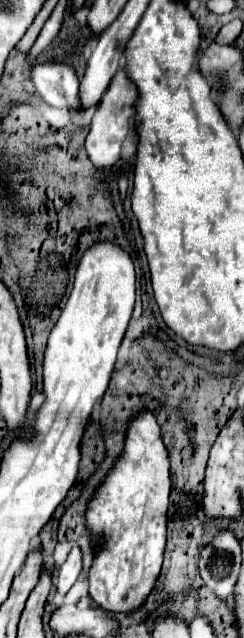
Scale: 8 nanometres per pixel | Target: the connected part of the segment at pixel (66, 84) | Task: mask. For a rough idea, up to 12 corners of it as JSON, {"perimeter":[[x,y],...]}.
{"perimeter":[[33,63],[39,97],[77,109],[79,79],[69,63]]}

